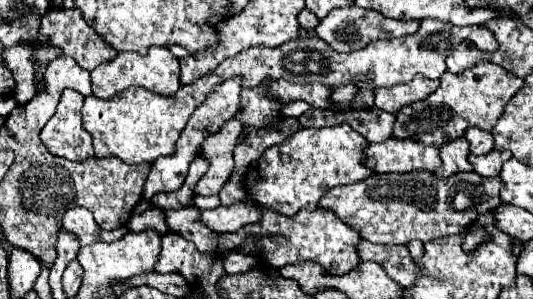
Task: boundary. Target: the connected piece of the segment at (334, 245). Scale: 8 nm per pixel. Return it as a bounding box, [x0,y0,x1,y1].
[243,195,361,275]

